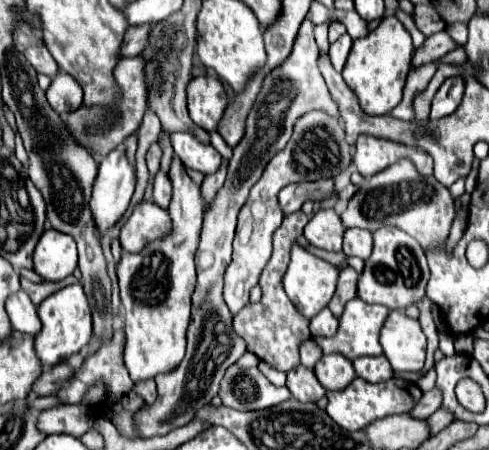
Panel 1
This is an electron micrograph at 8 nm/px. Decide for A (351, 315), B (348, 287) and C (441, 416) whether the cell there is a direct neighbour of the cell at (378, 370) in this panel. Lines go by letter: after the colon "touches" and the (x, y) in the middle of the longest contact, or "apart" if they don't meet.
A: touches (367, 355)
B: apart
C: apart

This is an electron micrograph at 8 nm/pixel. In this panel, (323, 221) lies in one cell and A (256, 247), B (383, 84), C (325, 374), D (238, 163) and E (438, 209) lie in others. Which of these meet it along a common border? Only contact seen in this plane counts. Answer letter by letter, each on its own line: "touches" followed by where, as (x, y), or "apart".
A: apart
B: apart
C: apart
D: apart
E: touches (341, 221)

